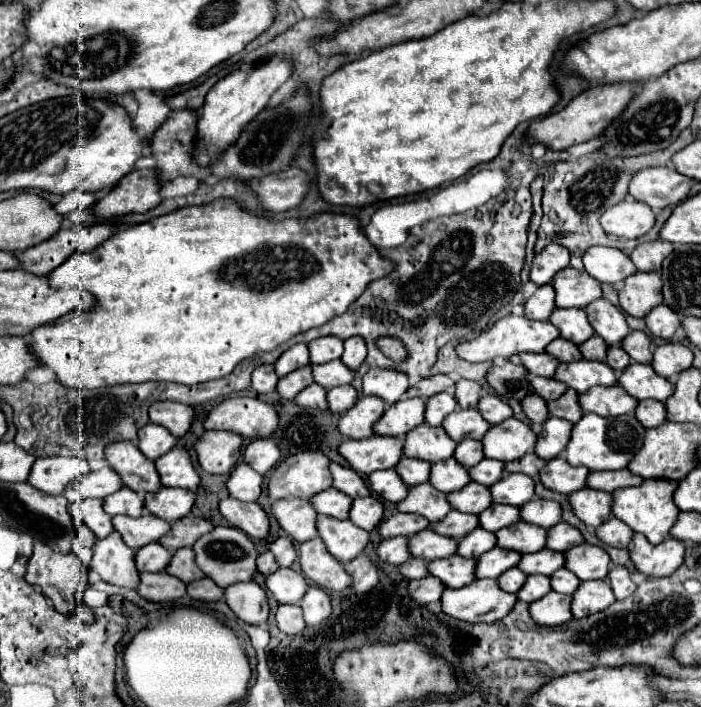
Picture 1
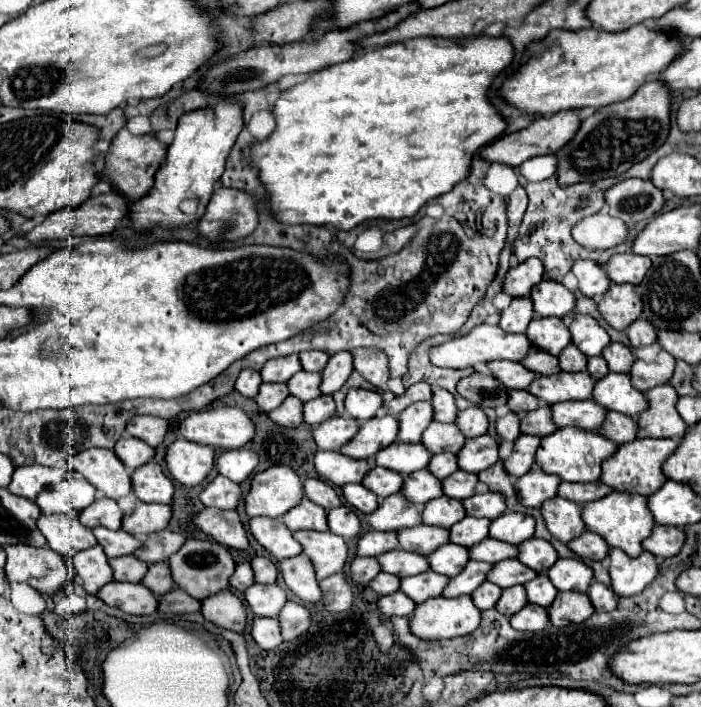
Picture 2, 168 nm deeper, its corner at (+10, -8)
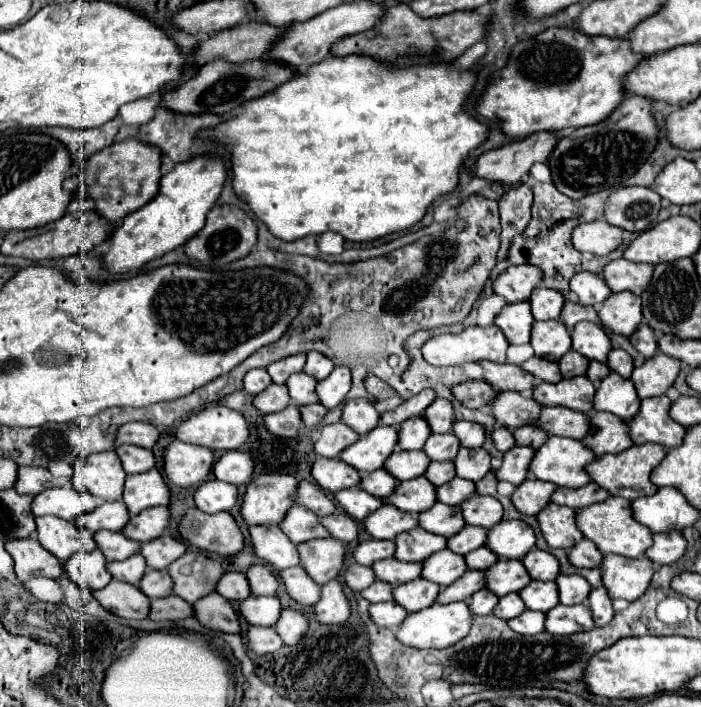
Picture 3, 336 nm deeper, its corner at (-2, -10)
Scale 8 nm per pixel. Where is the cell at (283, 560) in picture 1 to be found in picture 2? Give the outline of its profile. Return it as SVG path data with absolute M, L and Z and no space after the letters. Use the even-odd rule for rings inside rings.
M256 556L250 560L252 568L254 568L254 578L256 582L260 584L272 584L276 582L276 576L278 576L278 570L276 570L276 564L266 558L266 556Z

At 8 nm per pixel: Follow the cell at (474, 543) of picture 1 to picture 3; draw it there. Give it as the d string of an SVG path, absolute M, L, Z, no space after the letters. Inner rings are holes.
M440 550L440 552L430 554L426 560L422 560L420 578L430 580L444 588L444 586L452 584L454 580L458 580L458 576L466 570L468 568L464 568L464 556L456 556L454 552Z

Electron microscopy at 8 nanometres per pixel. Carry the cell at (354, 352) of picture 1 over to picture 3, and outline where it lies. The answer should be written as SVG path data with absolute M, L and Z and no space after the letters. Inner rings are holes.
M342 366L334 368L332 374L324 380L320 380L318 386L316 386L316 394L318 394L320 404L326 406L328 410L332 410L340 402L344 402L348 390L350 390L350 384L352 384L350 370L342 368Z

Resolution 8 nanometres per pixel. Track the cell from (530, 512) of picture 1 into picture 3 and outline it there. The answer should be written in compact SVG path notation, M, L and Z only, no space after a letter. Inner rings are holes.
M502 520L492 526L486 534L486 548L490 548L498 558L520 560L536 544L534 530L522 520Z

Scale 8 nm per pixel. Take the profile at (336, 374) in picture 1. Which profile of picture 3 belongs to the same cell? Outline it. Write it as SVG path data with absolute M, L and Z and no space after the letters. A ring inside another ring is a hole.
M300 372L300 374L292 374L286 382L288 386L288 394L292 398L292 404L296 406L306 406L316 402L316 380L312 380L312 376Z

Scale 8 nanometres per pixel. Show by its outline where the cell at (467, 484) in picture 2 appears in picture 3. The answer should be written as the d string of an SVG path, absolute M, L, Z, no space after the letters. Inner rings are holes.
M452 478L448 484L436 488L436 500L448 506L458 506L472 494L474 494L474 482L460 480L460 478Z

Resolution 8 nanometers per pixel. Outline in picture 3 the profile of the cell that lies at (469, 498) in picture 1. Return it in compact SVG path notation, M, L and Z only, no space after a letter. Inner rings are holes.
M436 502L432 508L418 514L418 526L426 532L448 538L460 532L460 528L464 528L464 518L460 516L458 508Z

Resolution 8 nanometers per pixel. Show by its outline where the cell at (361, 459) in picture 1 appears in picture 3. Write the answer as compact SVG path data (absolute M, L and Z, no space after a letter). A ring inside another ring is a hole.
M318 456L312 464L312 478L322 490L328 492L338 492L360 484L360 474L354 468L348 468L348 464L338 458Z

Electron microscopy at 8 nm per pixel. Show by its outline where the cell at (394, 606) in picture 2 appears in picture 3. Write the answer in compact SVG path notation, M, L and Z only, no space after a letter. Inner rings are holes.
M380 602L380 604L370 604L368 608L370 620L378 626L378 628L398 628L400 620L404 620L404 616L408 616L408 612L404 612L396 602Z

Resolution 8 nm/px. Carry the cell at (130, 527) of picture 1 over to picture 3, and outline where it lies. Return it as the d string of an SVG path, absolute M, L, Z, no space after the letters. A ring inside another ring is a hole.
M96 532L94 534L94 542L102 550L102 554L104 554L104 558L108 562L112 562L112 560L126 560L128 556L136 554L136 550L140 546L138 542L128 540L120 532Z

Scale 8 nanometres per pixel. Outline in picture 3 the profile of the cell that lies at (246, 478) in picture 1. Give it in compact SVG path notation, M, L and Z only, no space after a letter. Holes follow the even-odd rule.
M206 480L194 492L196 508L208 514L230 510L236 504L236 498L238 498L238 488L234 484L220 482L220 480Z

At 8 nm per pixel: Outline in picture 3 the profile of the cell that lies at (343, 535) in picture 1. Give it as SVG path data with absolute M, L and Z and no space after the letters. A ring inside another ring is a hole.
M320 538L298 544L298 554L300 554L300 566L316 584L322 586L338 576L344 564L346 546L340 544L340 540Z

